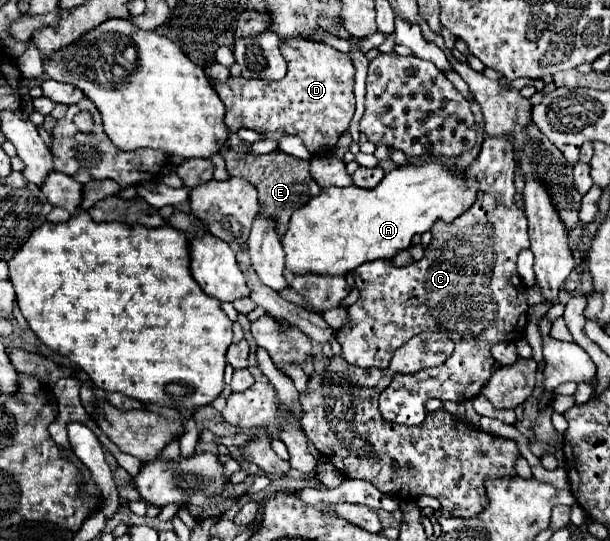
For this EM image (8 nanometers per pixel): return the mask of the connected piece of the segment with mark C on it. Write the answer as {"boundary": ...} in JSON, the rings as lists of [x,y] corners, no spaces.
{"boundary":[[[484,136],[482,150],[476,160],[468,166],[468,176],[480,182],[478,198],[472,204],[472,210],[466,210],[464,216],[458,216],[452,224],[436,224],[432,230],[432,242],[424,250],[424,258],[420,262],[412,262],[410,266],[396,268],[390,260],[376,260],[364,266],[358,266],[350,272],[356,280],[356,288],[360,292],[358,300],[348,308],[348,322],[336,332],[336,340],[342,346],[342,356],[348,364],[354,366],[376,366],[388,368],[392,354],[406,344],[412,336],[424,330],[440,330],[446,332],[454,342],[452,356],[440,364],[438,368],[424,368],[414,374],[394,374],[390,386],[380,394],[380,412],[388,422],[418,426],[426,418],[424,402],[428,398],[466,402],[476,398],[484,384],[488,382],[494,358],[490,348],[496,342],[516,342],[524,338],[526,328],[526,286],[516,272],[518,254],[528,248],[528,220],[524,210],[520,210],[514,202],[514,146],[508,138],[488,138]]]}

